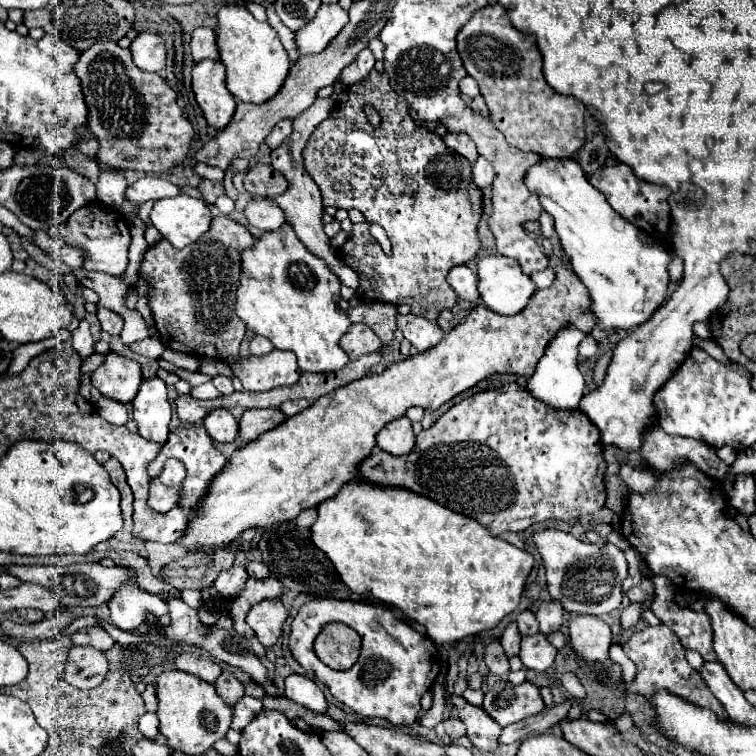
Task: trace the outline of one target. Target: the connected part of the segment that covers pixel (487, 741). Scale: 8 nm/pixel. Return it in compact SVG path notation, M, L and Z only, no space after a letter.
M456 696L456 700L452 704L456 706L458 716L466 726L466 738L470 740L470 744L484 752L496 750L502 728L496 726L496 722L492 722L492 718L486 718L486 714L482 710L464 702L460 696Z

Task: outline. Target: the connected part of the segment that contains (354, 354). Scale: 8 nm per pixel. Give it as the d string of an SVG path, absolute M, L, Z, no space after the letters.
M350 324L348 332L340 338L340 346L346 350L350 360L358 360L380 348L378 336L364 324Z

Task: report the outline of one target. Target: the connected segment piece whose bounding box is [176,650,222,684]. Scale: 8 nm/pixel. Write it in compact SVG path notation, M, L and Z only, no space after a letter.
M184 650L178 658L176 658L176 668L188 674L194 674L210 684L216 682L216 678L222 674L222 668L208 656L202 656L198 652L192 650Z

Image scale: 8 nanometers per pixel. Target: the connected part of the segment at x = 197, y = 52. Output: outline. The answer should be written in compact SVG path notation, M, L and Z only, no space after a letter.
M196 28L196 30L192 32L190 48L192 48L192 58L194 58L194 62L200 62L200 60L204 60L204 58L218 60L218 50L216 50L214 30L212 30L212 28Z

